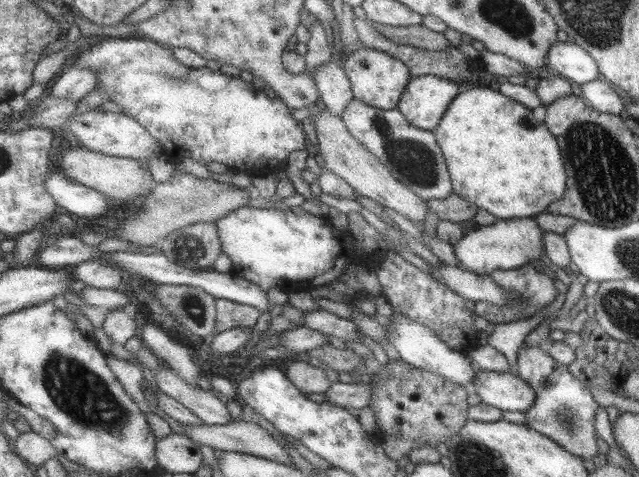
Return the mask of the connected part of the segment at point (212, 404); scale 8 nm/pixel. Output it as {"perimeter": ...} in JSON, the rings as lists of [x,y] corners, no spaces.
{"perimeter":[[[165,361],[164,368],[153,376],[155,378],[150,379],[150,384],[154,388],[159,388],[165,394],[176,398],[203,422],[209,425],[224,425],[231,422],[231,412],[227,410],[224,398],[213,390],[203,390],[188,383],[179,373],[166,365]]]}

